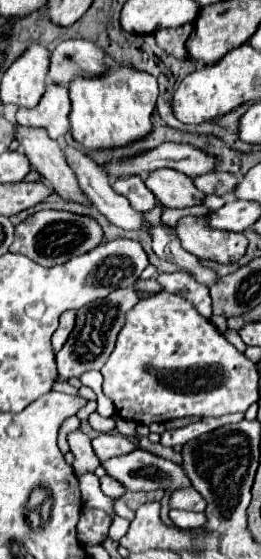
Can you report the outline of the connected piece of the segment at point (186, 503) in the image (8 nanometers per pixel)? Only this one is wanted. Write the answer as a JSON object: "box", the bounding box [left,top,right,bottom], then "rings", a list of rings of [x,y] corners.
{"box":[170,488,206,512],"rings":[[[180,488],[174,490],[170,498],[170,508],[178,510],[190,510],[190,512],[202,512],[206,508],[206,502],[200,498],[200,494],[194,488]]]}

